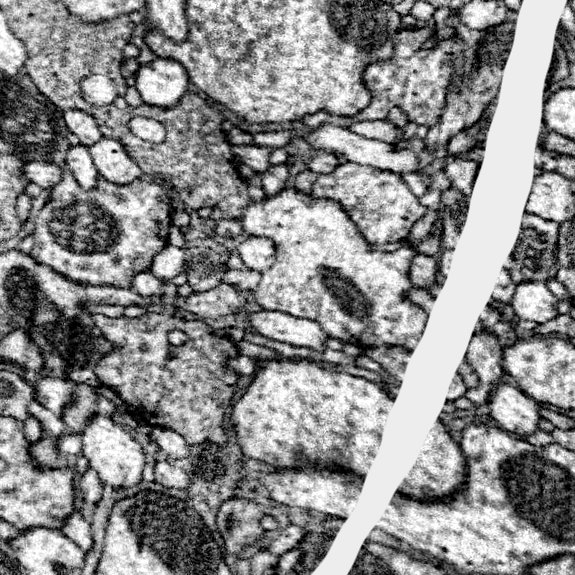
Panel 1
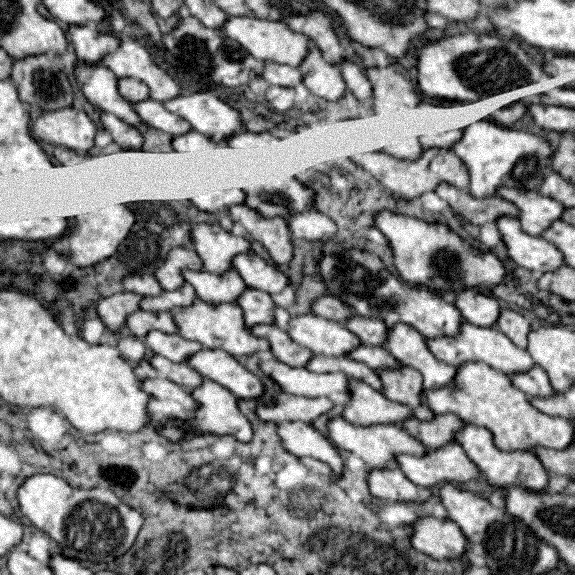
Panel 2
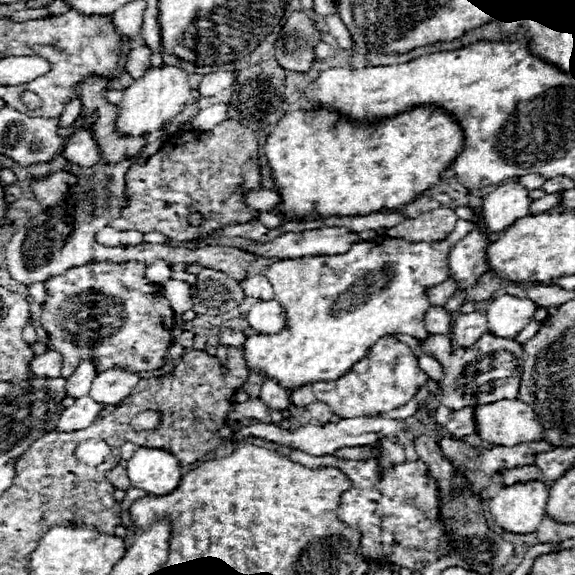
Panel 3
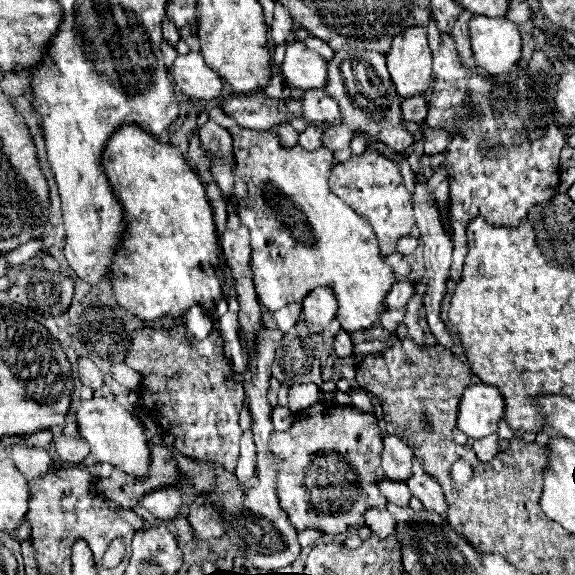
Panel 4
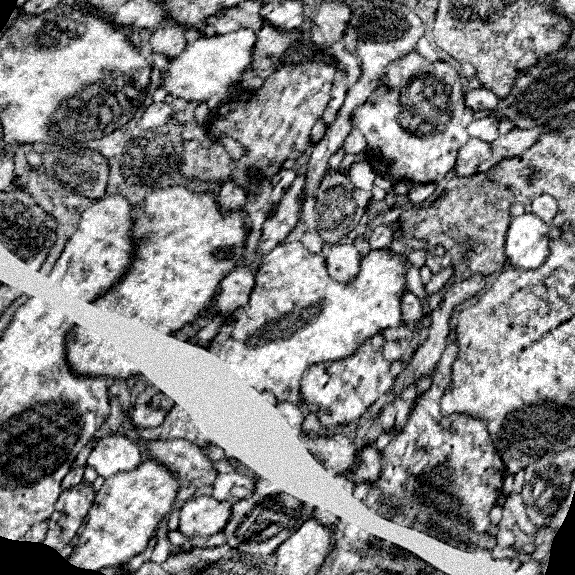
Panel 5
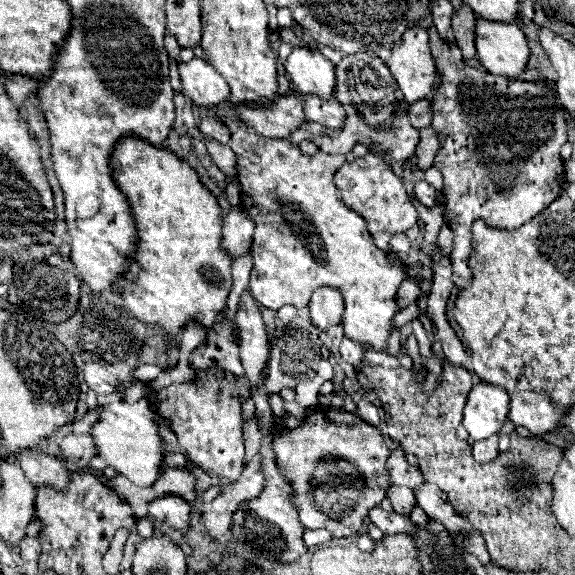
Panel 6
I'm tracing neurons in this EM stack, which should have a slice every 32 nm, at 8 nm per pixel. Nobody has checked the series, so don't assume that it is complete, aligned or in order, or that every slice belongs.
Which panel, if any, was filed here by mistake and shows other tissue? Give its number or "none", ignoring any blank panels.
2

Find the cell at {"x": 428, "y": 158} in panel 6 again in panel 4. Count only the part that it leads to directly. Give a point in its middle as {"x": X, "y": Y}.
{"x": 435, "y": 141}

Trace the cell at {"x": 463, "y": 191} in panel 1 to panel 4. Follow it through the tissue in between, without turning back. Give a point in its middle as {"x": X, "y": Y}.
{"x": 414, "y": 109}

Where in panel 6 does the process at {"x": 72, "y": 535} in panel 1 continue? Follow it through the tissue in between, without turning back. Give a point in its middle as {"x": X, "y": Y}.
{"x": 44, "y": 470}

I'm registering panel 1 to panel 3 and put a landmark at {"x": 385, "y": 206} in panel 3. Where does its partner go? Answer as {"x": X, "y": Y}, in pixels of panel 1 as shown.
{"x": 350, "y": 373}

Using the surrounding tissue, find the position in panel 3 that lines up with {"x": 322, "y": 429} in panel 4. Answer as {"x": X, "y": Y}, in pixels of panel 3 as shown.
{"x": 143, "y": 315}

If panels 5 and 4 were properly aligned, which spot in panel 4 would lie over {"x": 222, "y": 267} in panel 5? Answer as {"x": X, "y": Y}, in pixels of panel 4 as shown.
{"x": 215, "y": 257}

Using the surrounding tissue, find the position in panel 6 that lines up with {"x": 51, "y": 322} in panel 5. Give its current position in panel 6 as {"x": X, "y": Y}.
{"x": 86, "y": 166}

